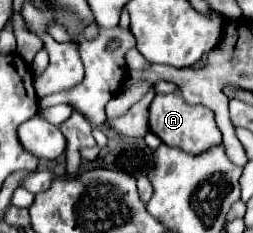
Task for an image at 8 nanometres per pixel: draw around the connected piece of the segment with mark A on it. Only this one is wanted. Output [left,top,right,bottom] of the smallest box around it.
[149,94,221,154]

